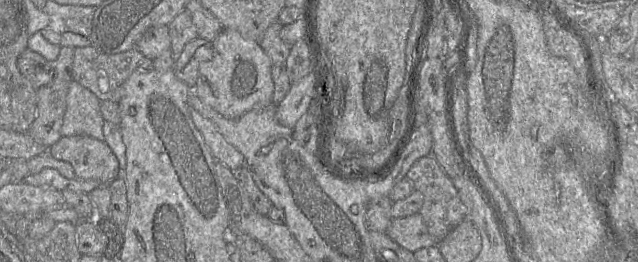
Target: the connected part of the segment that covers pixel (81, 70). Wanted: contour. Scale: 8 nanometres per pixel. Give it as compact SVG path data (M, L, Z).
M92 45L74 48L72 78L81 86L90 90L99 101L109 100L119 103L122 86L129 76L136 71L153 69L153 61L141 54L136 48L119 54L104 54Z

